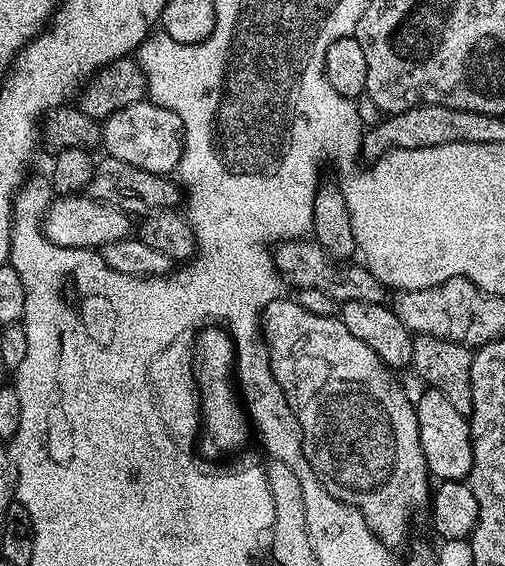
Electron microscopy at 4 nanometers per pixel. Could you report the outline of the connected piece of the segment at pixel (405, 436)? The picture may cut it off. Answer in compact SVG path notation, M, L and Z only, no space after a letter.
M275 296L262 310L260 321L262 323L262 337L265 338L266 348L270 352L270 367L284 392L284 396L288 400L288 404L292 408L292 412L296 416L296 420L300 424L304 456L308 460L312 472L316 472L316 476L327 494L336 496L336 500L356 508L363 514L370 531L385 546L397 548L410 534L410 521L413 520L414 513L417 510L425 511L432 497L432 475L428 467L426 467L424 452L420 448L418 421L416 420L415 403L412 398L409 398L402 391L401 384L394 379L397 377L392 373L390 367L383 364L380 356L376 356L376 352L372 352L372 348L368 348L368 344L356 340L356 336L352 336L352 332L348 332L348 328L344 328L344 324L337 317L312 316L312 312L304 312L304 308L300 308L297 300L290 299L289 302L288 299L282 298L282 296Z

